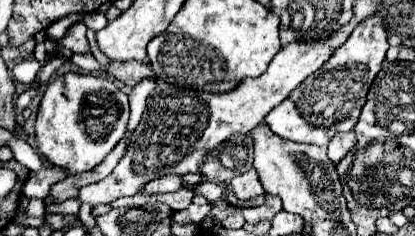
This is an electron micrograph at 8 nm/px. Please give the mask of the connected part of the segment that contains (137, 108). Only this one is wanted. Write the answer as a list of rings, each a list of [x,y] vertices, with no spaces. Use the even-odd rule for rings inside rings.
[[[156,76],[154,79],[144,79],[139,82],[131,94],[129,94],[129,102],[131,102],[131,116],[129,116],[129,124],[127,124],[127,134],[131,136],[133,130],[137,128],[141,114],[146,108],[146,100],[150,93],[157,87],[159,78]]]

